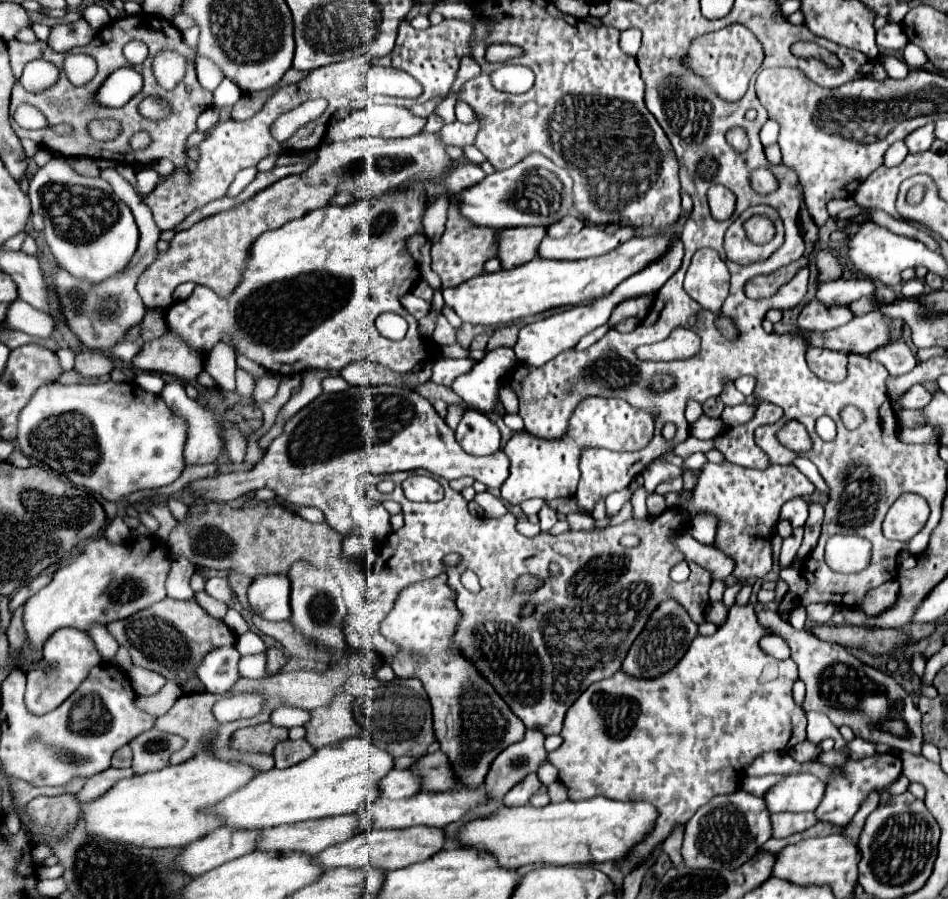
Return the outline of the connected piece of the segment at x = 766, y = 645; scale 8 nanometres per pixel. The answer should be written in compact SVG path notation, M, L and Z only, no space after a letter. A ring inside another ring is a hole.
M778 635L764 637L762 639L762 649L766 649L766 653L772 655L772 657L776 657L776 659L788 659L790 657L790 647Z

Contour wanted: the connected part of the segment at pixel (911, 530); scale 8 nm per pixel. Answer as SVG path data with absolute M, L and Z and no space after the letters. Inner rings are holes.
M902 493L886 513L882 533L886 539L908 541L926 525L928 515L930 507L926 505L924 497L918 497L914 493Z

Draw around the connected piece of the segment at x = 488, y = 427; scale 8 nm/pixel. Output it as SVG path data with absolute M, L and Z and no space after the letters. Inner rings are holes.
M468 409L456 429L456 441L472 455L492 455L500 449L500 431L488 415Z

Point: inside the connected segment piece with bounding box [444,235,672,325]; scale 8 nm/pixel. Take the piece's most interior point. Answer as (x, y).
(491, 298)

